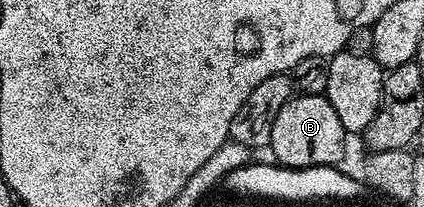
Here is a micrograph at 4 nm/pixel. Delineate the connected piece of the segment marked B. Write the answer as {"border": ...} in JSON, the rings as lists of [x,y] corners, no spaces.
{"border":[[[298,94],[276,114],[269,151],[274,152],[273,159],[286,168],[338,166],[346,152],[346,140],[348,134],[325,95]]]}

